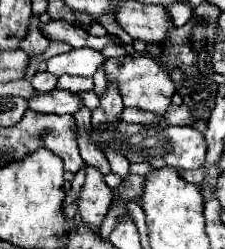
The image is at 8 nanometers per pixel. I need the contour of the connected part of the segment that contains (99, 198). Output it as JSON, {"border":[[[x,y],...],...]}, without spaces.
{"border":[[[87,167],[87,179],[77,199],[79,215],[89,229],[99,229],[113,201],[113,191],[105,185],[103,175],[95,167]]]}

